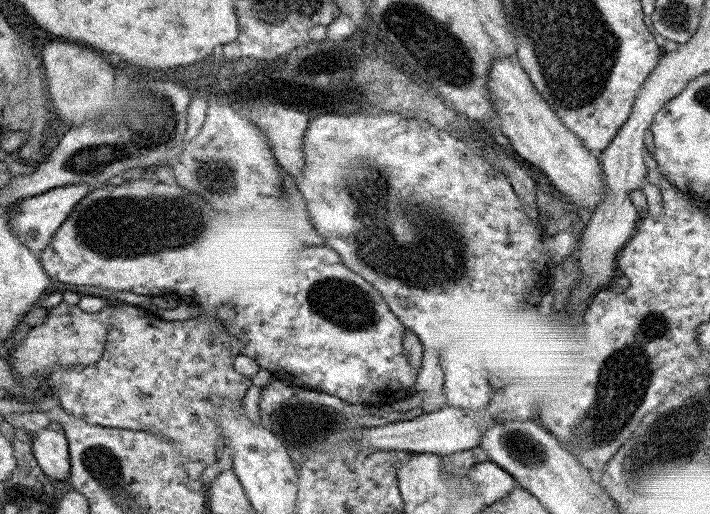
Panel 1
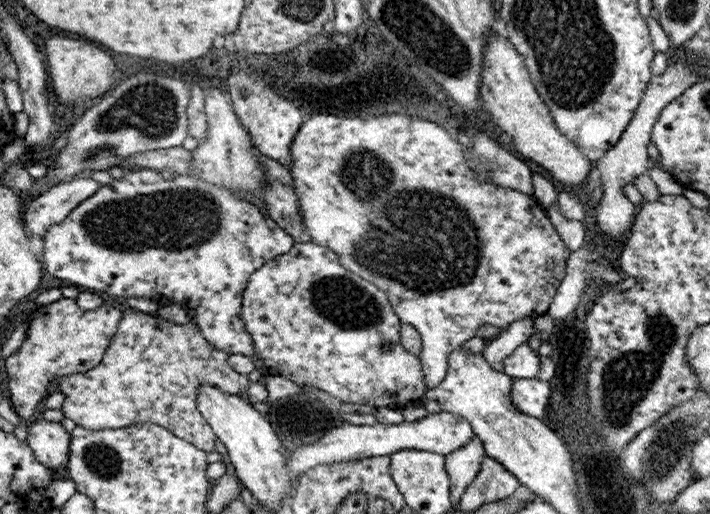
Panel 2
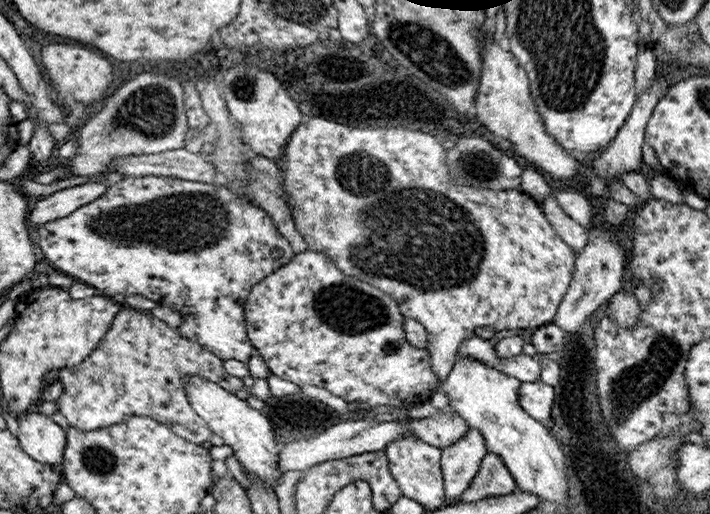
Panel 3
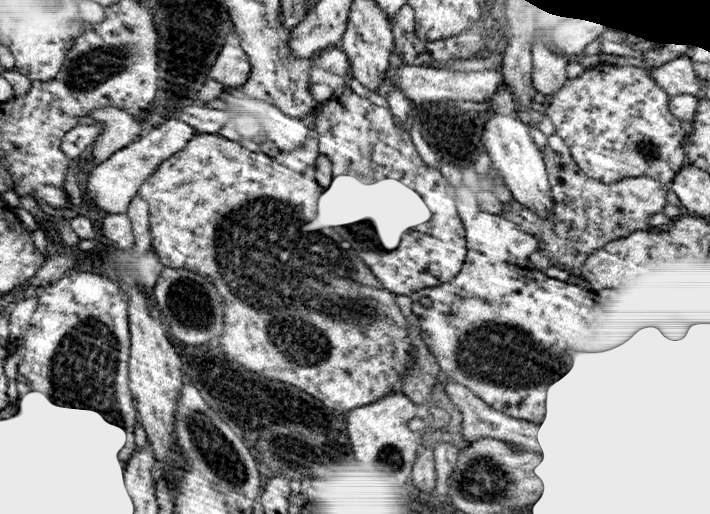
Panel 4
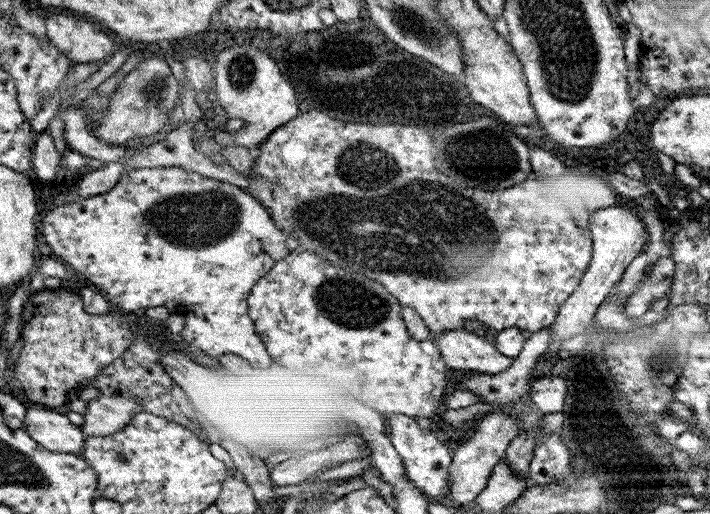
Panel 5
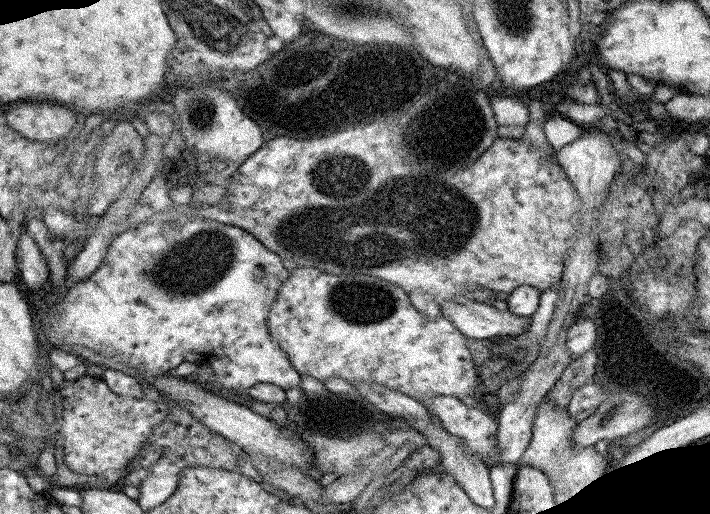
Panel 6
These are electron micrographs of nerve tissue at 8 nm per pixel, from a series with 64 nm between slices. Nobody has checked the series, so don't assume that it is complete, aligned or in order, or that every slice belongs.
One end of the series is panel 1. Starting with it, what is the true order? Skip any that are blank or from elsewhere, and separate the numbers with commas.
1, 2, 3, 4, 5, 6

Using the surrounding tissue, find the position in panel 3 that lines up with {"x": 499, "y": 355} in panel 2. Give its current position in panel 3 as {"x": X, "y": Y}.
{"x": 504, "y": 357}

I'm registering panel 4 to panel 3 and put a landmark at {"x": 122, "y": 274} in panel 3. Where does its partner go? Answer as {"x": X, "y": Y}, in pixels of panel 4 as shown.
{"x": 571, "y": 310}

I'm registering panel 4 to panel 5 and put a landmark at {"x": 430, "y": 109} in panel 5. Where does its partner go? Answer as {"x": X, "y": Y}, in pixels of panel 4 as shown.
{"x": 222, "y": 371}

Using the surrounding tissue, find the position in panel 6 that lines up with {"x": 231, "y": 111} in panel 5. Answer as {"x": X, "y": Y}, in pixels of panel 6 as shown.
{"x": 200, "y": 156}

